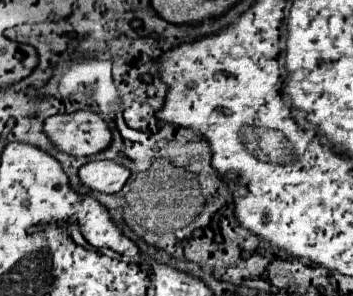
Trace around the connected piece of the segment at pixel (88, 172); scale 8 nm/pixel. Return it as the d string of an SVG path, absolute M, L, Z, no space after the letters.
M112 160L88 162L80 168L78 174L80 174L80 180L84 186L98 190L98 192L106 192L106 194L120 192L122 186L126 184L126 180L130 178L130 170Z

